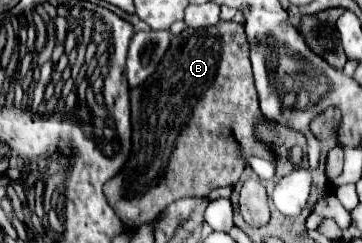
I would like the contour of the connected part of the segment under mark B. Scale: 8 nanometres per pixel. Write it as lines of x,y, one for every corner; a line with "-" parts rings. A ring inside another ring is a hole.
219,20
217,26
183,30
173,38
171,48
163,56
153,76
131,90
133,148
125,168
103,186
109,206
125,224
139,226
159,216
169,202
185,196
205,198
213,188
235,186
247,166
247,158
257,156
277,164
275,148
257,138
257,122
275,124
273,120
261,116
249,66
249,40
245,34
245,24
235,20

